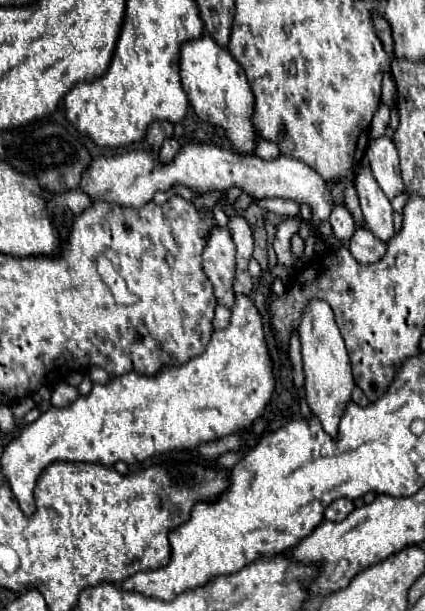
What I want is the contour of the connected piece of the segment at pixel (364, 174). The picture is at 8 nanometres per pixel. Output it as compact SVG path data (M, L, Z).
M363 160L363 168L357 176L355 190L359 196L365 228L371 230L379 240L387 242L395 234L395 230L393 230L393 208L391 208L389 198L379 188L377 180L373 180L367 160Z

